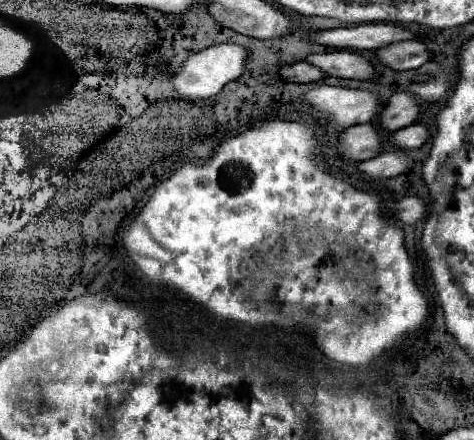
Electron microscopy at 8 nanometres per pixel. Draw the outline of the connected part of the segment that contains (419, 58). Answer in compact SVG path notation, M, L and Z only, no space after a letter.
M415 39L395 41L389 47L377 49L375 55L377 55L379 63L383 63L385 67L391 67L393 71L417 69L431 59L427 47L421 41L415 41Z

